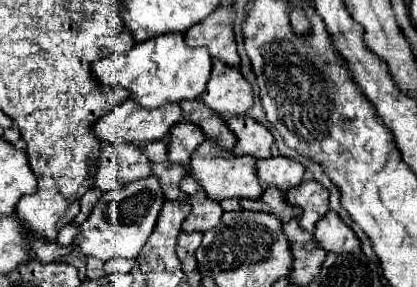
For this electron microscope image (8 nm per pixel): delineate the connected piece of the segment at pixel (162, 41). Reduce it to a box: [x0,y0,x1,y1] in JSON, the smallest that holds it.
[92,33,210,109]

